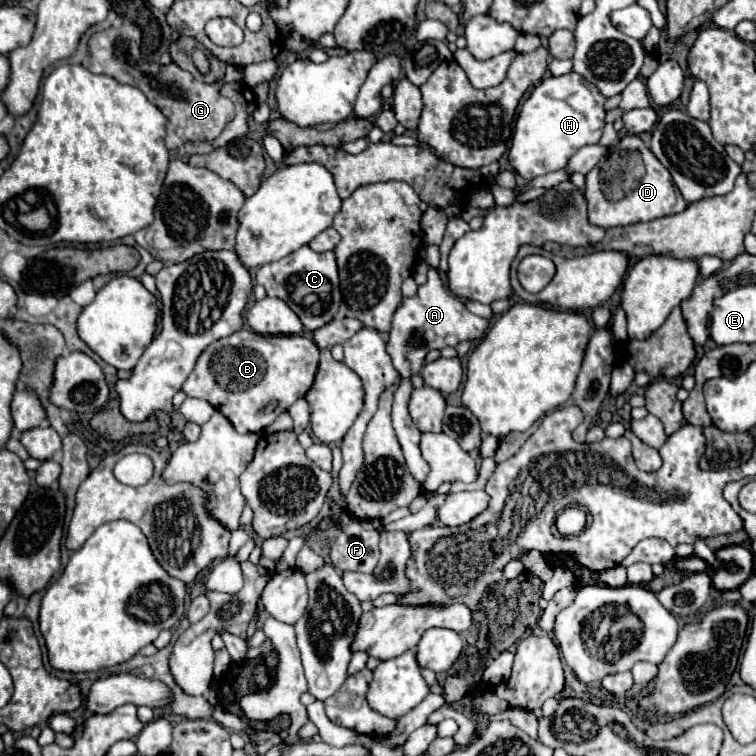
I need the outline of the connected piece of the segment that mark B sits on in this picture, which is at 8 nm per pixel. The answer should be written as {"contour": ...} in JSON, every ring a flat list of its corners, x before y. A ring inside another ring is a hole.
{"contour":[[241,329,204,349,182,391,188,397,212,403,230,419,238,433,258,433,272,425,296,399,306,395,314,383,316,369,318,347,312,339,302,335,258,335],[272,399,278,401,278,407,272,413,260,413]]}

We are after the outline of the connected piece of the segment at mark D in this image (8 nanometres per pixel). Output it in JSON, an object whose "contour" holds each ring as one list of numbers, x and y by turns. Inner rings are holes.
{"contour":[[628,135,614,145,606,157,586,175,586,199,588,199,588,217,592,225,598,227,620,227,640,221,652,221,670,213,680,213,686,209,686,201,672,183,670,171,652,155,652,151,642,143,638,135],[642,157,642,161,640,161],[600,175,600,181,598,181],[606,195,608,199,606,199]]}

